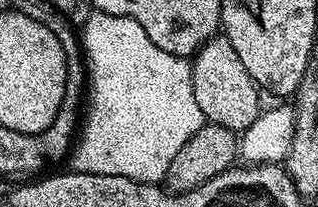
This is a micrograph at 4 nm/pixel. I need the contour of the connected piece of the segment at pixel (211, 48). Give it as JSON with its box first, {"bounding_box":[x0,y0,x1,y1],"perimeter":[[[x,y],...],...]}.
{"bounding_box":[191,36,261,132],"perimeter":[[[226,36],[210,38],[199,47],[191,62],[191,79],[193,96],[197,96],[197,105],[207,122],[242,132],[249,128],[249,124],[253,124],[253,120],[257,120],[261,112],[261,105],[259,106],[261,91],[256,86],[253,76],[245,72],[241,56],[237,56],[237,51],[233,49],[233,44],[229,44]]]}

